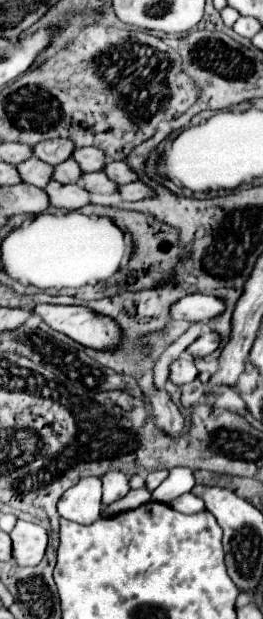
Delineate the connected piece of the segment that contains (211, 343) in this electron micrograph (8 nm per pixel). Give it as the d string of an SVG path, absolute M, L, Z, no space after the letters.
M207 332L203 336L199 336L189 348L187 348L187 354L189 356L209 356L211 352L217 350L217 346L221 344L221 336L217 332Z

